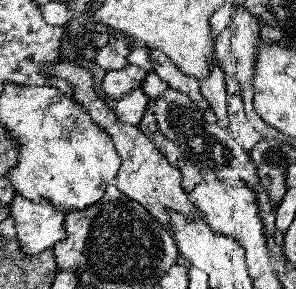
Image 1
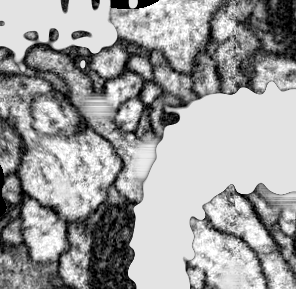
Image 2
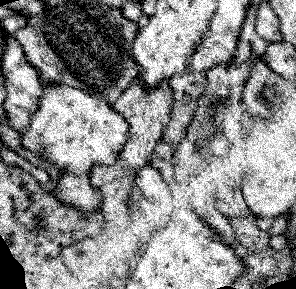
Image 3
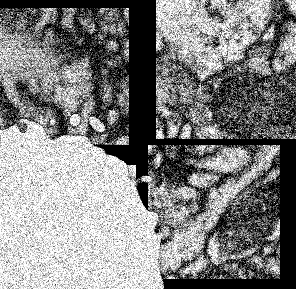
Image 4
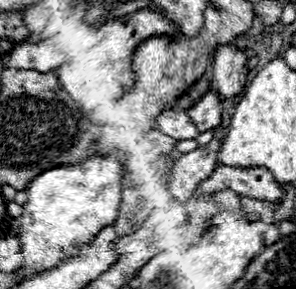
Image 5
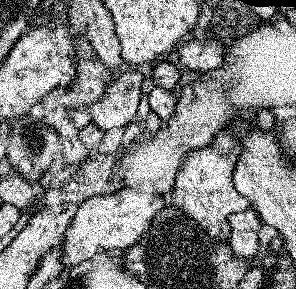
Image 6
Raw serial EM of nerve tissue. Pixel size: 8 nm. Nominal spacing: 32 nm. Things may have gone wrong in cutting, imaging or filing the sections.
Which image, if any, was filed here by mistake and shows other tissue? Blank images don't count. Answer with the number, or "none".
4

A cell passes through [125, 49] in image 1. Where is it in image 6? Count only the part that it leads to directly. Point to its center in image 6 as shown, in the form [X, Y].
[201, 56]

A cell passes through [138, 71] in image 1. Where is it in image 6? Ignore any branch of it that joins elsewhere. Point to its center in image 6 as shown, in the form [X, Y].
[164, 75]

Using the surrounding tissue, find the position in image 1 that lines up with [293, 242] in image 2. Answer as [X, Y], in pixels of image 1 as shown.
[283, 238]

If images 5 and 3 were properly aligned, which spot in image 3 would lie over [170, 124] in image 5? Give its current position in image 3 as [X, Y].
[149, 180]

